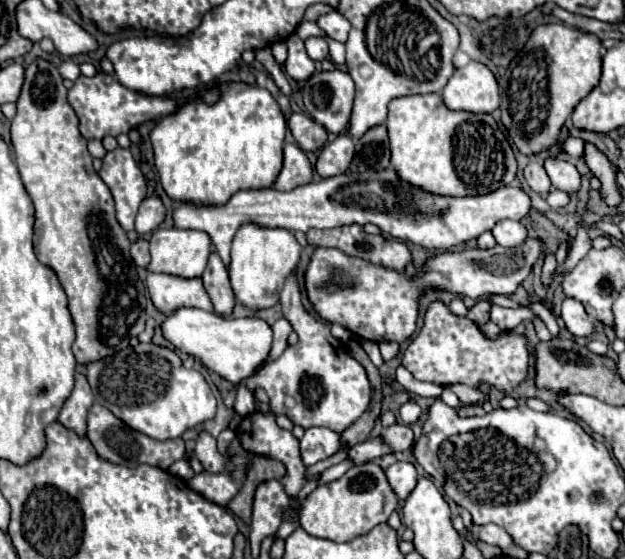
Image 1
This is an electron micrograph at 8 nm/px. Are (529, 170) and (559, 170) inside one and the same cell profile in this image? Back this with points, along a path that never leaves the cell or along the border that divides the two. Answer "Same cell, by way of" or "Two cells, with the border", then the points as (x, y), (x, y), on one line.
Two cells, with the border (542, 160), (544, 169), (546, 170), (548, 177), (550, 177), (550, 181), (552, 182), (552, 186)

